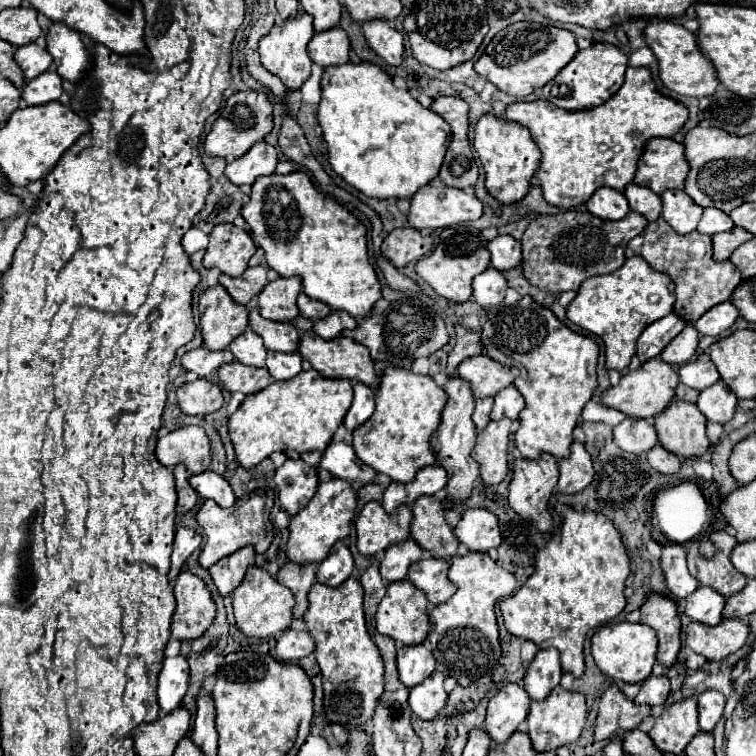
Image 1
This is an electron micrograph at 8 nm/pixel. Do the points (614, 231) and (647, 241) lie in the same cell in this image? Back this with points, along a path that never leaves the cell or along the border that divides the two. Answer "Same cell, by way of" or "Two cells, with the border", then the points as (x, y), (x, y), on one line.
Two cells, with the border (625, 259), (625, 249), (628, 242), (631, 242), (632, 238), (641, 234), (649, 222)

